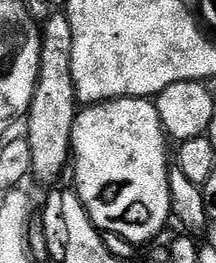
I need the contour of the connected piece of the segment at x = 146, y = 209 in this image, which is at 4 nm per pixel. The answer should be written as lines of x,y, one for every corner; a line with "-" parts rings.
148,98
106,100
81,107
76,113
72,131
71,159
76,160
76,185
74,191
90,218
109,237
121,236
132,244
144,244
152,240
172,216
170,194
170,148
164,127
160,124
155,103

